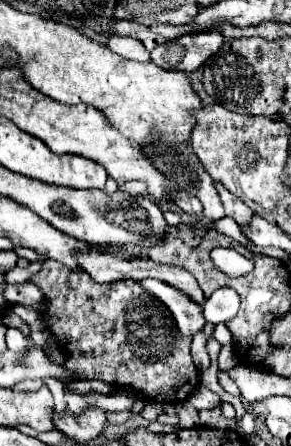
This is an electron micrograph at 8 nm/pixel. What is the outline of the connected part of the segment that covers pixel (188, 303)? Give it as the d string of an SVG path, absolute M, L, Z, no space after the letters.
M143 279L141 281L143 289L149 291L151 295L155 295L157 299L161 299L167 309L173 313L181 335L189 337L195 335L197 331L203 329L205 325L205 317L203 317L203 307L197 307L197 303L193 303L193 299L189 299L183 291L177 291L175 287L157 281L157 279Z

